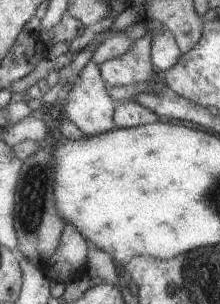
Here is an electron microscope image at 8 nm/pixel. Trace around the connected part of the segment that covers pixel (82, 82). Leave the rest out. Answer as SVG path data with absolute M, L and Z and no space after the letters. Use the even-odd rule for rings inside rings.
M89 60L83 69L76 73L73 80L75 83L62 96L64 116L76 124L84 136L99 135L112 130L115 127L113 114L116 110L117 101L110 97L108 85L101 77L99 66L94 61Z

